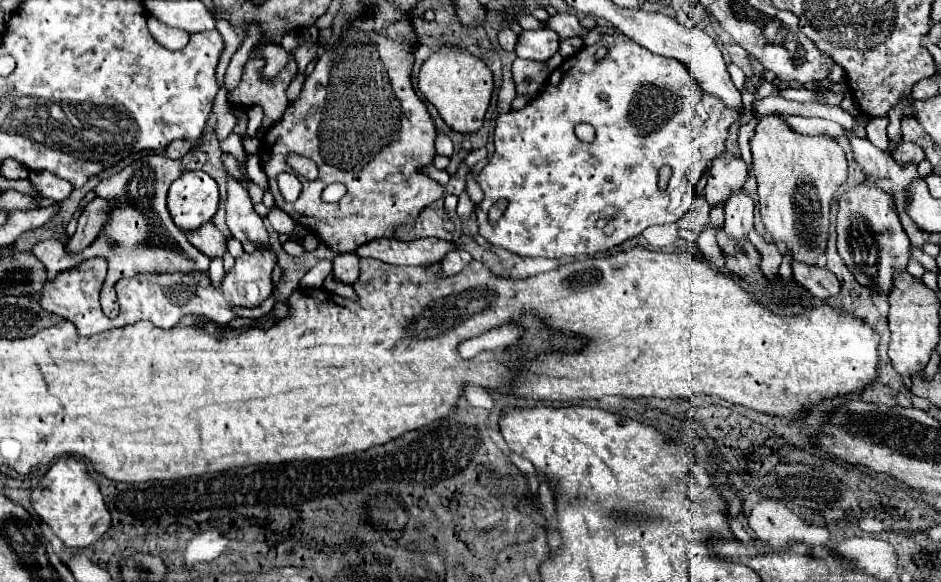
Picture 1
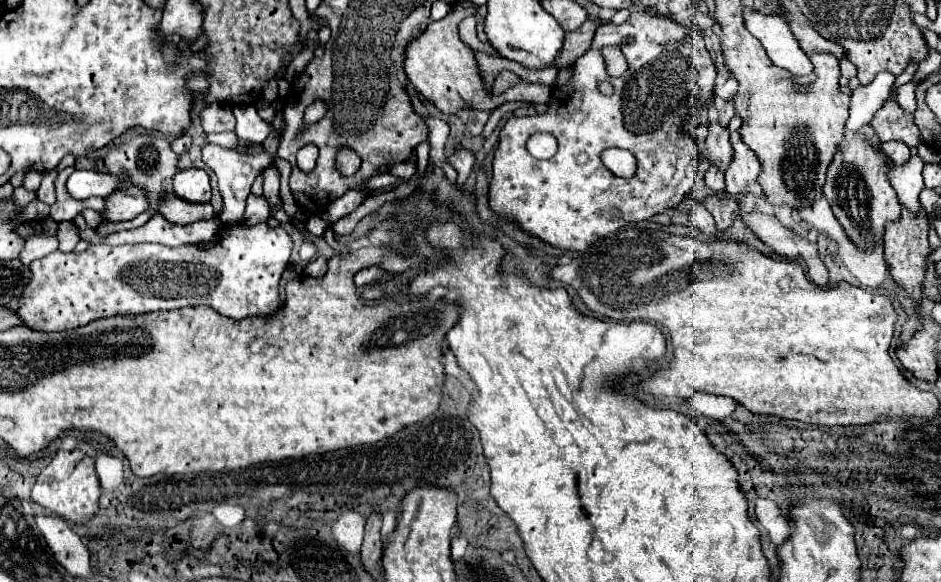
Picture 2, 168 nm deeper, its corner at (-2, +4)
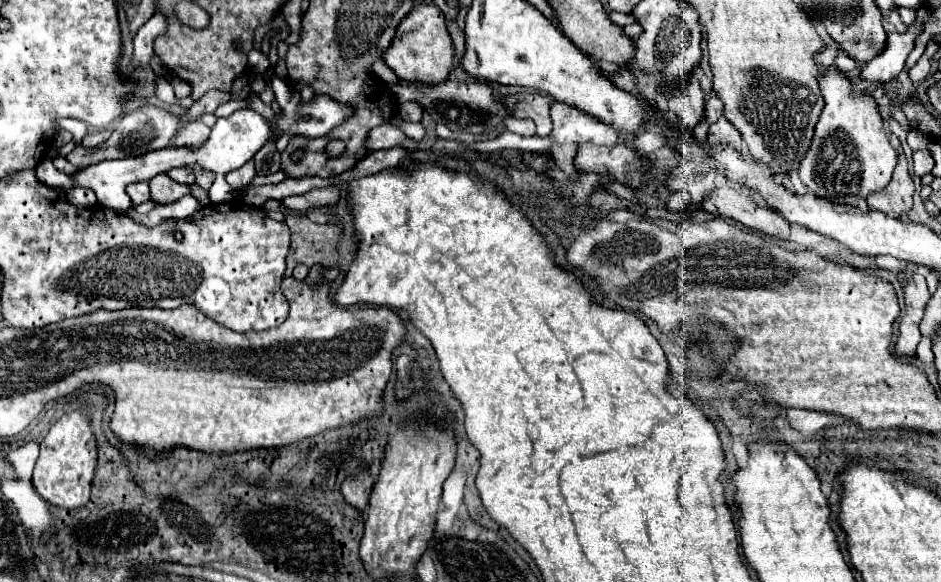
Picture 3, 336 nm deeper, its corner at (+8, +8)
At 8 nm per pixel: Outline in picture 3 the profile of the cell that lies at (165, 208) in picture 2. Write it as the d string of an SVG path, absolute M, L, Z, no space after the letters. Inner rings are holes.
M166 173L150 179L150 201L156 205L170 205L184 195L190 195L190 187L172 181Z

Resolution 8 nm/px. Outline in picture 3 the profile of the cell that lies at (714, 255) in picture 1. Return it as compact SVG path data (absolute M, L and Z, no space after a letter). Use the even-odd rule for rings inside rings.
M674 191L674 195L668 201L668 209L684 213L690 209L690 193L688 191Z

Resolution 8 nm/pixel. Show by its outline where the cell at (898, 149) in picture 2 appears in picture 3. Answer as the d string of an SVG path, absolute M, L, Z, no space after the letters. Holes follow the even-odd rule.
M894 133L890 135L890 145L894 145L894 149L900 153L898 165L892 173L892 181L882 193L872 193L866 199L866 203L868 203L868 209L878 209L882 213L890 213L892 217L908 217L914 201L912 199L914 183L908 171L908 161L904 159L904 153L900 147L900 139Z

